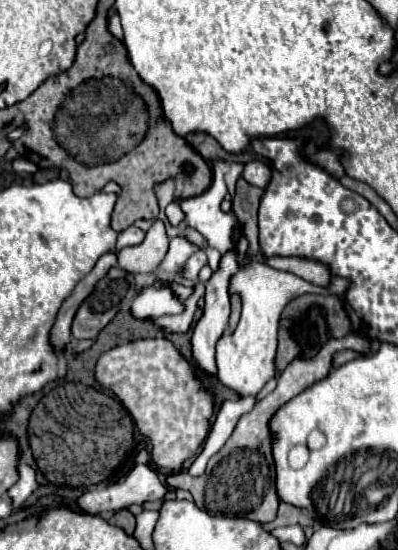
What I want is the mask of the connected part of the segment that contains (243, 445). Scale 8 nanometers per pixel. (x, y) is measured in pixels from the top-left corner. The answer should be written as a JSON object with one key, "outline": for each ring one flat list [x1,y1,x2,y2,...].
{"outline":[[348,334,348,336,338,338,338,340,328,340,318,350,318,354,314,358,306,358,306,360,296,358,296,360,292,360,286,366,286,370,278,376,276,390,270,392,260,402,256,402,254,410,244,414,238,420,232,436,226,440,222,450,210,458,206,472,202,476,198,476,198,478,190,476,188,472,168,474,166,476,168,486,190,490,192,496,194,496,196,506,200,510,206,510,206,512,222,512,222,514,230,514,230,516,248,518,248,520,254,520,254,522,260,522,260,524,274,520,280,498,278,498,278,492,276,492,276,486,274,486,274,482,276,482,276,466,274,466,274,458,272,458,270,418,276,414,276,410,282,404,286,404,294,396,298,396,302,390,306,390,314,382,328,376,328,372,332,368,334,352,346,350,346,348,352,348,352,350,362,352,362,354,372,354,374,352,366,338,362,338,358,334]]}

